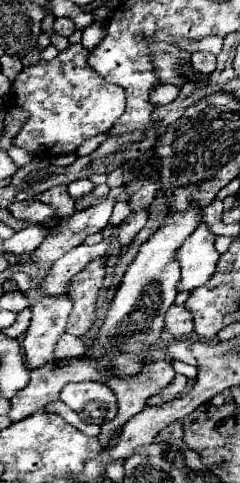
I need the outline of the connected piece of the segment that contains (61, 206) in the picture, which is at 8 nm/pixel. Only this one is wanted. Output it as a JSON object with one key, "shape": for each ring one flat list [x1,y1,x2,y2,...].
{"shape":[[66,186,64,188,50,188,48,192,42,192,38,196,38,200,48,204,56,212,58,218,70,216,74,212,74,200,72,200,72,196,68,196]]}

